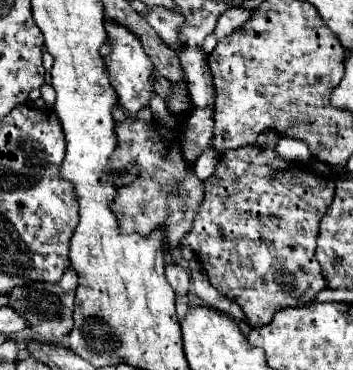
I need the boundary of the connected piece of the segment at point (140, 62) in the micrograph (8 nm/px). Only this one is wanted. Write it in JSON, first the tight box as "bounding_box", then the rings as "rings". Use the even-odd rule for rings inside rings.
{"bounding_box":[106,20,156,116],"rings":[[[106,20],[106,32],[108,32],[108,42],[114,44],[114,50],[110,56],[106,56],[106,66],[108,66],[108,76],[110,82],[118,94],[118,104],[122,110],[126,110],[128,114],[136,116],[144,106],[150,104],[150,98],[156,94],[154,92],[154,66],[152,60],[148,60],[148,54],[144,52],[144,46],[140,44],[140,40],[128,32],[128,28]]]}

